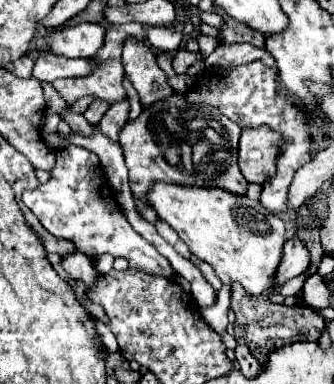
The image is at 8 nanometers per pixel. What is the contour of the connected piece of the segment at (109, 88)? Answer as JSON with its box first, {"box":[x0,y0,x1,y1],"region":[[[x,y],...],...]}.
{"box":[53,23,147,105],"region":[[[127,23],[127,25],[115,25],[113,29],[107,31],[105,37],[105,45],[103,49],[95,55],[95,59],[99,61],[99,67],[87,75],[87,77],[77,77],[77,79],[59,79],[53,83],[53,87],[59,91],[59,95],[67,101],[67,105],[73,105],[77,99],[85,97],[85,95],[93,95],[99,101],[105,101],[109,105],[113,105],[115,101],[123,101],[123,97],[127,97],[125,89],[123,89],[123,65],[121,65],[121,51],[123,51],[123,41],[125,39],[137,39],[137,41],[145,41],[147,31],[143,25],[139,23]]]}

